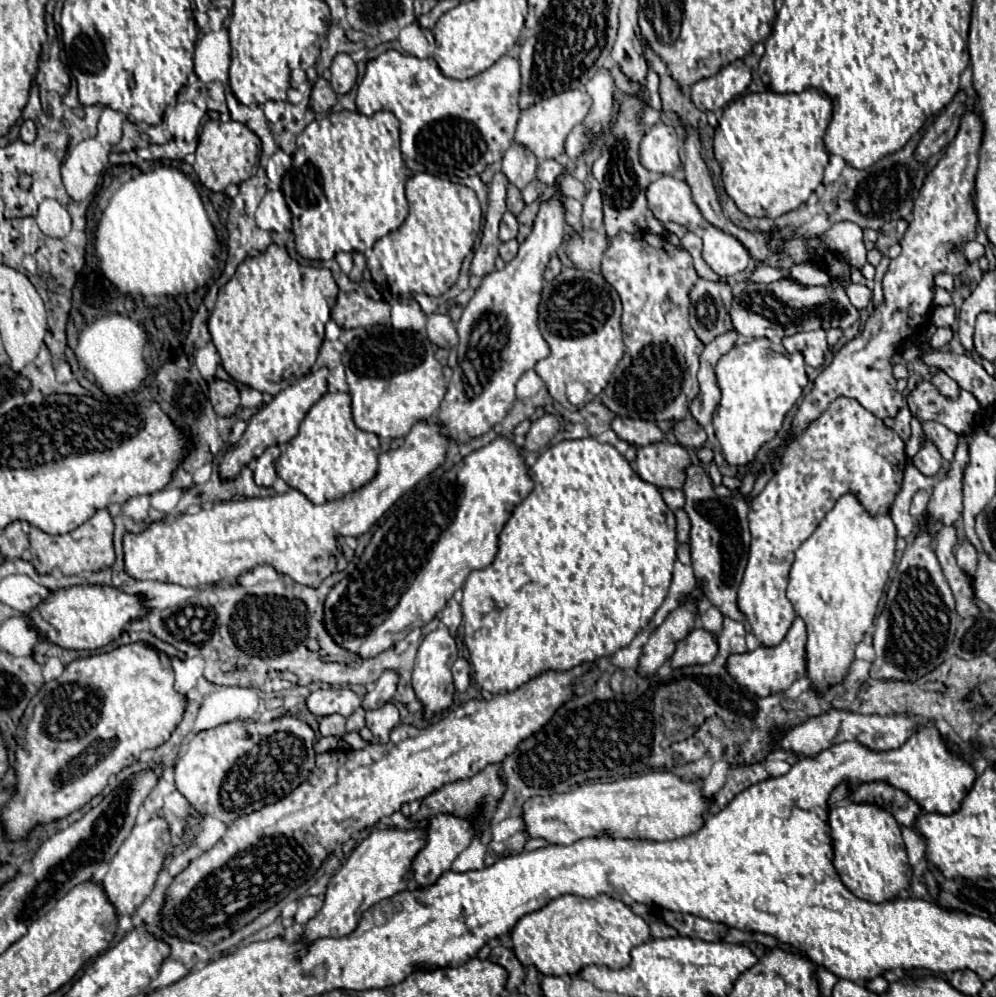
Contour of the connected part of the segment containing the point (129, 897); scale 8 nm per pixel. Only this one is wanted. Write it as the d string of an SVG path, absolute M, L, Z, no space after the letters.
M158 815L150 817L146 823L136 825L132 829L130 837L122 843L122 847L110 861L110 869L108 869L106 877L102 879L102 887L120 915L136 911L140 907L140 903L152 893L154 883L158 879L158 873L164 867L164 859L166 859L170 847L172 847L170 825L166 823L166 819L162 819Z

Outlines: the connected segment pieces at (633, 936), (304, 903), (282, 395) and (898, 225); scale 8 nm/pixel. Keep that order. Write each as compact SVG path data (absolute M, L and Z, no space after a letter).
M562 895L552 899L542 909L524 915L512 929L512 949L522 965L534 965L544 975L576 975L586 965L606 965L610 969L620 969L630 963L630 949L646 943L650 939L650 929L642 917L630 911L618 899L602 895L600 899L582 899L576 895Z
M302 897L298 899L298 911L294 915L294 921L304 925L308 919L312 919L322 907L322 897Z
M320 367L318 371L302 377L298 383L294 383L288 389L280 391L270 405L264 405L250 419L250 423L248 423L248 427L244 431L244 437L236 445L232 445L228 449L228 453L224 455L224 459L220 463L220 477L222 479L234 479L240 473L240 469L244 465L248 465L252 459L256 459L266 447L270 447L270 445L286 445L290 439L294 439L298 435L298 427L300 427L304 415L308 413L308 409L328 391L328 377L330 377L328 367Z
M896 219L892 223L886 223L882 229L880 229L880 237L876 241L876 249L880 253L888 253L888 247L894 245L894 243L900 243L904 233L908 229L908 223L902 221L902 219Z

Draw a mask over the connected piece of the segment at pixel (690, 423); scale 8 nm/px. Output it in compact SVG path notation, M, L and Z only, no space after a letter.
M686 417L674 425L674 435L680 445L690 449L700 449L706 443L706 431L694 417Z

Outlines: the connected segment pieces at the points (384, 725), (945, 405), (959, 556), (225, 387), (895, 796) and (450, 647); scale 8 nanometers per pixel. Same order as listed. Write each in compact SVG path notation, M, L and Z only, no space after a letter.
M392 701L386 703L378 711L366 713L366 727L374 733L372 743L388 743L388 735L398 723L400 723L400 715L398 715L398 709L394 707Z
M920 383L908 397L910 411L920 421L938 421L958 435L970 435L980 419L978 401L972 393L964 391L958 401L944 399L932 383Z
M962 541L956 549L956 561L958 561L958 567L962 569L962 573L972 577L976 571L976 563L978 563L976 549L968 541Z
M214 379L210 383L210 401L212 401L214 411L220 417L230 417L240 407L240 393L238 393L236 385L232 385L228 381Z
M872 781L872 783L858 785L852 799L860 799L866 803L876 803L878 807L884 807L904 827L914 827L916 819L922 815L922 807L908 793L884 781Z
M438 627L436 631L432 631L430 635L424 637L422 645L418 647L418 655L416 655L416 663L414 663L414 671L412 671L412 687L416 697L422 701L426 717L432 717L434 713L450 707L452 697L454 697L454 685L452 685L452 673L450 667L452 663L458 659L458 649L456 649L456 641L450 633L448 627Z

